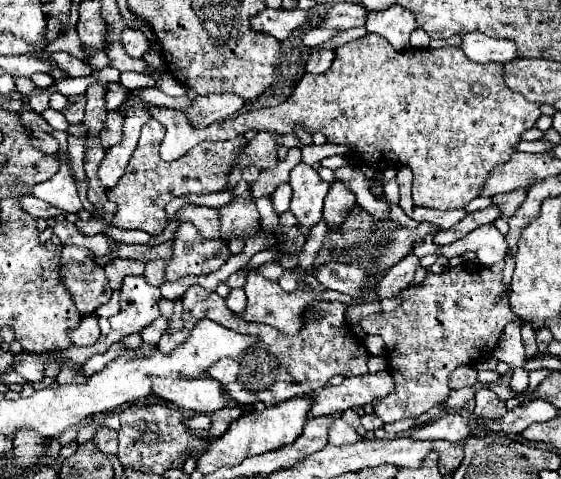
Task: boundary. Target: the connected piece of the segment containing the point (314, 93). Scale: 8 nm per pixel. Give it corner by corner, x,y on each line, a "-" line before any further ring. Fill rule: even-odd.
367,34
337,48
333,66
327,74
305,74
291,98
275,108
241,112
233,116
233,120
209,124
201,130
193,128
181,110
151,108
151,116
167,128
167,134
161,142
161,158
167,162
185,156
199,142
231,140
247,130
293,132
295,124
303,124
311,134
321,132
329,144
345,144
349,148
349,160
359,166
371,166
377,172
385,168
409,166
413,172
415,206
457,210
465,208
473,198
479,198
489,172
509,162
511,154
517,152
521,134
531,130
539,120
541,104
533,104
519,92
507,88
503,80
503,64
477,64
469,60
457,46
443,46
439,50
407,48
397,52
385,42
385,38
-
357,66
363,66
361,72
353,72

